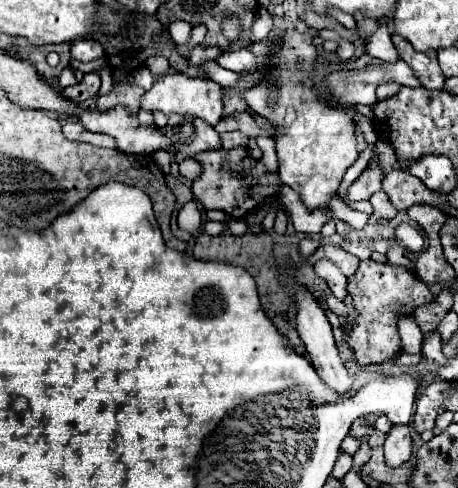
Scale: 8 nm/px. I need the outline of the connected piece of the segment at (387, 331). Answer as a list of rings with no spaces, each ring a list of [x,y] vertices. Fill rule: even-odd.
[[[363,260],[357,268],[357,272],[349,278],[349,294],[353,296],[353,304],[359,312],[357,324],[349,332],[349,346],[355,352],[355,360],[363,366],[377,364],[387,358],[391,358],[401,346],[399,346],[399,334],[397,334],[397,316],[393,316],[393,300],[397,304],[409,304],[409,308],[417,308],[419,304],[431,302],[433,294],[429,292],[427,284],[421,282],[411,270],[403,266],[393,266],[389,262],[375,262],[375,260]]]

